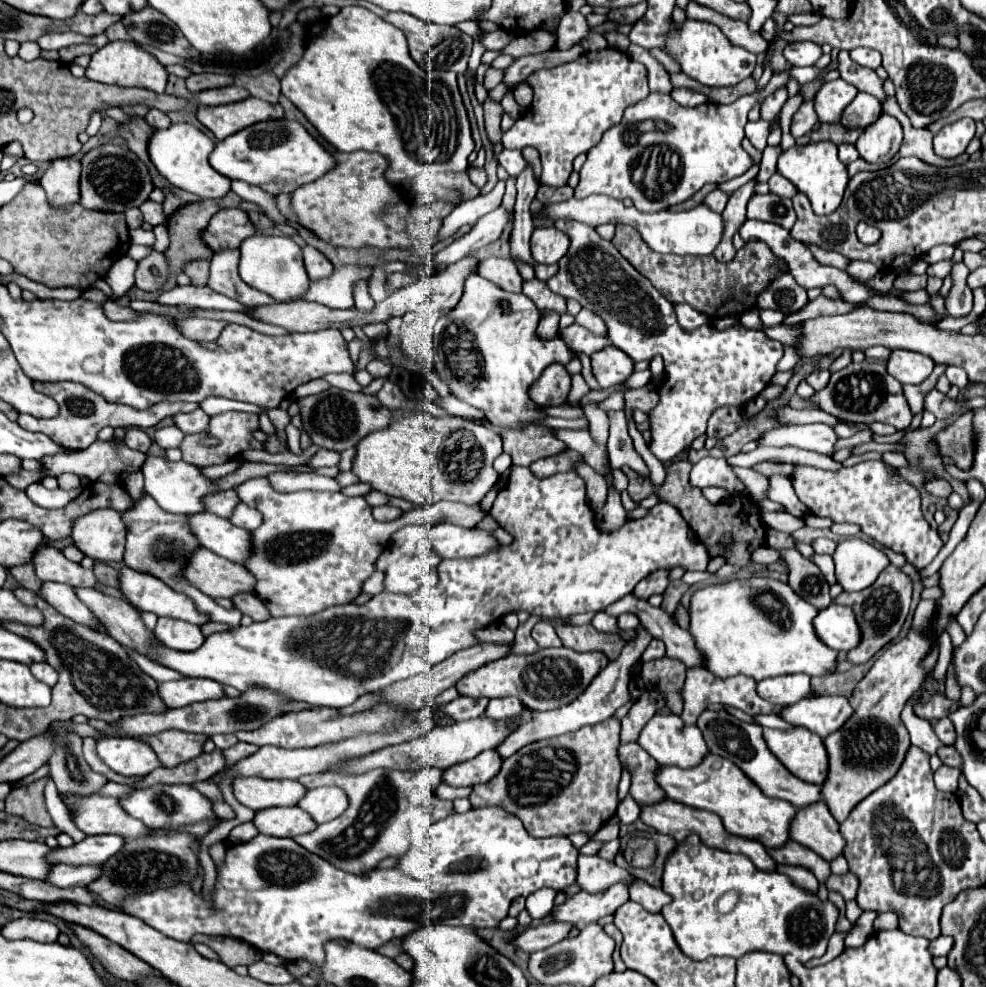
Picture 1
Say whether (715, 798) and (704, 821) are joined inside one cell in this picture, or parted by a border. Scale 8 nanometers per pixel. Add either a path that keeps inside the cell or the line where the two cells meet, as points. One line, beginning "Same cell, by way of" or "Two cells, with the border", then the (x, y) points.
Two cells, with the border (666, 799), (717, 814), (729, 834), (758, 840), (758, 843), (761, 843), (766, 849)

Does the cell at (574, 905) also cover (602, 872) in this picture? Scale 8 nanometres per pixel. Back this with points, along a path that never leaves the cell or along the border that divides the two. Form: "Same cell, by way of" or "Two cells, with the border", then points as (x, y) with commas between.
Two cells, with the border (582, 891), (599, 893), (604, 892), (604, 889), (609, 888), (613, 884), (618, 884), (625, 880), (632, 881)

